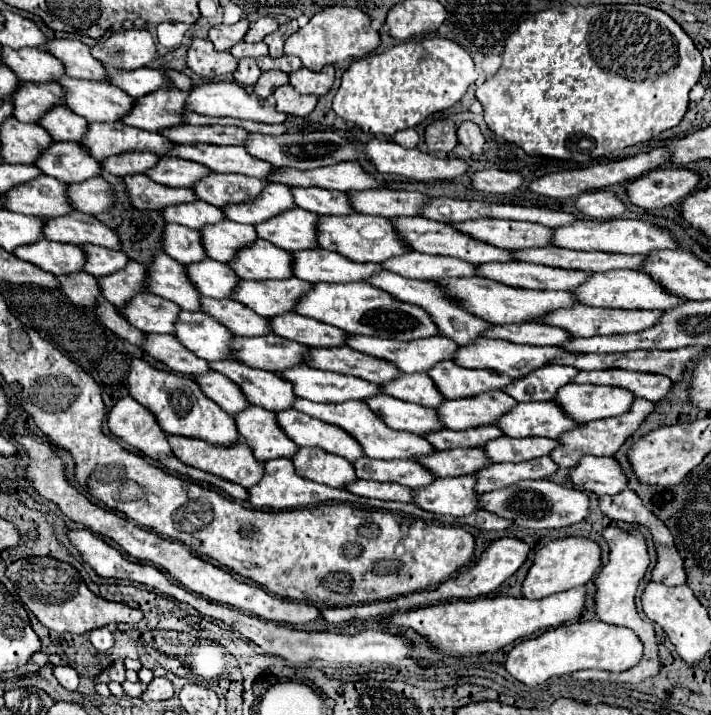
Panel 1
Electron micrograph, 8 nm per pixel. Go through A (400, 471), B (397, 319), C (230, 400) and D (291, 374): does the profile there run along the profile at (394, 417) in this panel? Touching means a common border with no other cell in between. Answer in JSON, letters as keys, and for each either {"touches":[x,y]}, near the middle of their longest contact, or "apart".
{"A":"apart","B":"apart","C":"apart","D":{"touches":[373,396]}}

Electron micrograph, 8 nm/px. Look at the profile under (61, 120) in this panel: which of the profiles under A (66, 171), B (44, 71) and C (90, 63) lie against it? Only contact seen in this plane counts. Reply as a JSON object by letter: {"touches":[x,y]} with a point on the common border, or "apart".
{"A":{"touches":[67,141]},"B":"apart","C":"apart"}

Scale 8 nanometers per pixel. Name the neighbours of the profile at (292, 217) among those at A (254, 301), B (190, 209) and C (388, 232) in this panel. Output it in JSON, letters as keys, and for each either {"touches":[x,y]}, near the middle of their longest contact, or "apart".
{"A":"apart","B":"apart","C":{"touches":[318,232]}}

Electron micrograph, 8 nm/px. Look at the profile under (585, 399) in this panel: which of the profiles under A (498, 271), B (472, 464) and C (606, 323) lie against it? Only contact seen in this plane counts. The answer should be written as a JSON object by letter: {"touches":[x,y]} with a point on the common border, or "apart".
{"A":"apart","B":"apart","C":"apart"}

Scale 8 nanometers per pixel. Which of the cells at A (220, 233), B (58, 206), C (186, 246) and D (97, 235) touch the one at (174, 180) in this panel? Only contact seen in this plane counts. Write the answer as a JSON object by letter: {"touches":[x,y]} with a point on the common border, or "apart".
{"A":"apart","B":"apart","C":"apart","D":"apart"}

